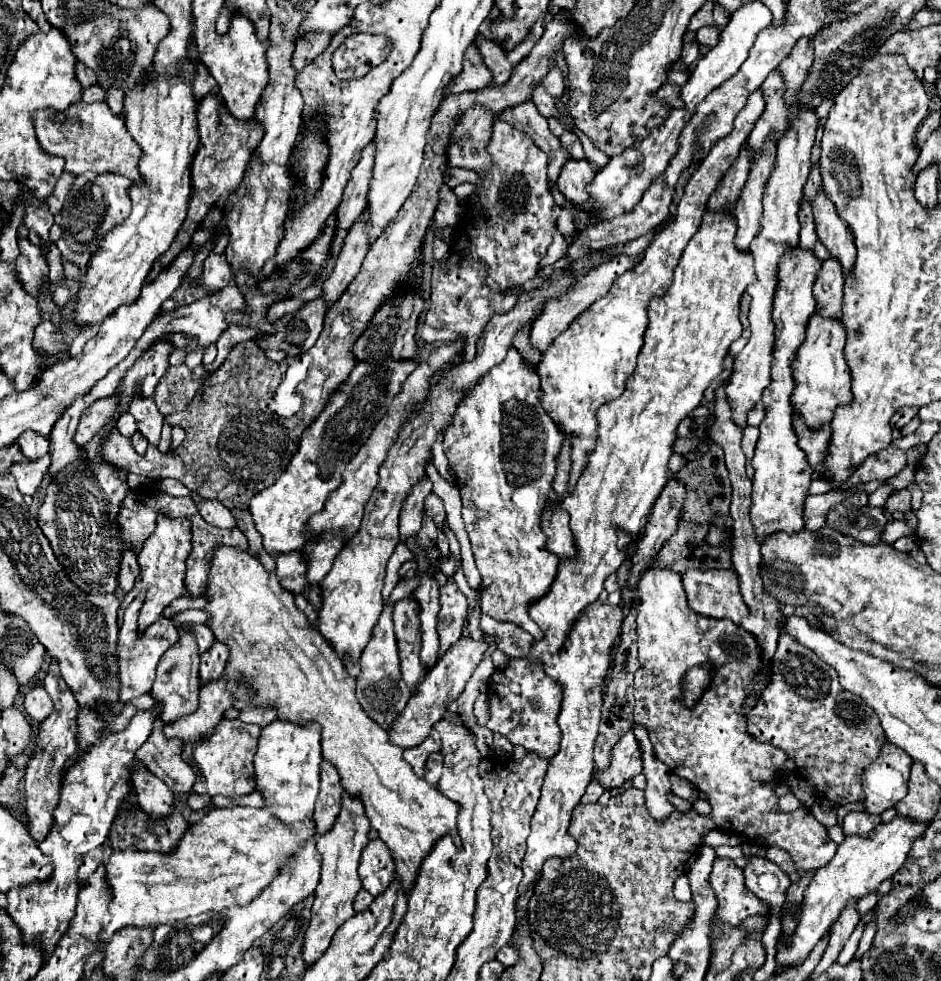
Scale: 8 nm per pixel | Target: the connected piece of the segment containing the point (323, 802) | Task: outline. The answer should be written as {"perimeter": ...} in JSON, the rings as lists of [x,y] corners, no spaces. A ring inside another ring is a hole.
{"perimeter":[[[323,761],[321,763],[321,791],[315,803],[315,823],[317,823],[317,835],[325,835],[339,811],[341,811],[341,783],[339,783],[339,773],[335,771],[335,767],[331,767],[331,763]]]}

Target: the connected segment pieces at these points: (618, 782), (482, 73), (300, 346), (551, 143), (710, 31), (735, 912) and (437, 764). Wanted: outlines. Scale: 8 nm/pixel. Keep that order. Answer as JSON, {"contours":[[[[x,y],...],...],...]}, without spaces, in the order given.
{"contours":[[[[627,731],[621,741],[611,751],[611,765],[607,769],[595,769],[593,781],[599,783],[605,791],[621,787],[625,781],[631,781],[639,775],[643,763],[639,761],[639,743],[633,731]]],[[[472,43],[465,52],[461,73],[449,83],[449,87],[443,93],[449,95],[449,93],[463,93],[463,91],[477,91],[487,87],[491,79],[493,75],[489,67],[483,63],[479,51]]],[[[321,297],[305,303],[299,311],[289,313],[283,319],[277,319],[275,333],[267,339],[259,339],[259,347],[281,349],[289,357],[309,351],[309,347],[317,341],[323,329],[325,311],[327,307]]],[[[525,101],[525,103],[519,103],[515,107],[509,107],[507,111],[501,111],[499,119],[507,121],[509,125],[519,127],[527,135],[531,135],[531,139],[549,157],[549,163],[547,163],[549,187],[551,187],[551,184],[557,183],[557,177],[561,173],[565,159],[563,159],[563,153],[559,151],[559,139],[549,131],[547,119],[537,111],[533,101]]],[[[701,27],[697,31],[697,41],[707,47],[715,47],[719,43],[719,29],[717,27]]],[[[715,859],[711,871],[711,887],[717,893],[717,915],[725,923],[739,925],[745,917],[767,915],[769,905],[745,887],[745,877],[731,859]]],[[[433,753],[433,755],[427,759],[427,765],[425,765],[425,781],[435,787],[435,783],[439,781],[441,771],[443,771],[443,759],[441,759],[439,753]]]]}

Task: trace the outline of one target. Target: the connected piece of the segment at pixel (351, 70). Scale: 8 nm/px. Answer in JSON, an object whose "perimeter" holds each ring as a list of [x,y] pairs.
{"perimeter":[[[354,34],[345,39],[343,45],[333,53],[333,71],[339,79],[361,79],[373,67],[383,63],[391,49],[385,35]]]}

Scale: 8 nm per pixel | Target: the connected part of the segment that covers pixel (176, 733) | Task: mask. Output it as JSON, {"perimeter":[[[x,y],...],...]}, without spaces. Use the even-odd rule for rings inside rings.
{"perimeter":[[[219,679],[215,683],[207,683],[207,687],[201,687],[199,693],[199,709],[191,715],[185,715],[177,723],[165,725],[165,735],[177,737],[183,743],[199,741],[201,735],[211,733],[215,725],[223,719],[223,711],[231,707],[231,695],[225,691],[225,679]]]}

